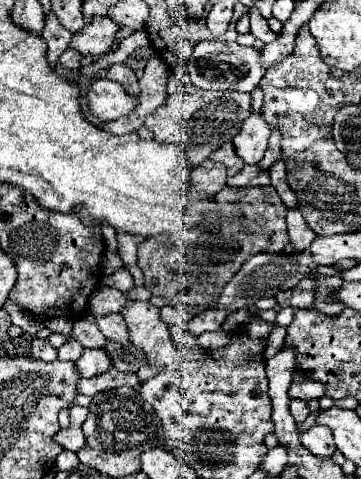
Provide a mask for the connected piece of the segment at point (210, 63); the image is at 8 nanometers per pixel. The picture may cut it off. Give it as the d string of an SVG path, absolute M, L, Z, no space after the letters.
M201 41L195 45L189 61L191 83L199 89L233 89L233 91L253 91L265 69L261 67L261 51L255 47L241 47L235 41Z

